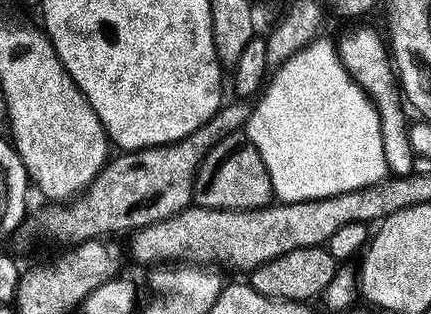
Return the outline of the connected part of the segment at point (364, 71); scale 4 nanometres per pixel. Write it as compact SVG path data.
M361 28L338 41L339 57L355 83L362 86L378 110L382 124L382 141L388 171L396 178L408 178L415 173L415 154L410 140L410 125L402 93L397 89L397 74L386 39L371 28Z

